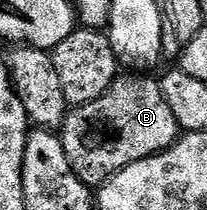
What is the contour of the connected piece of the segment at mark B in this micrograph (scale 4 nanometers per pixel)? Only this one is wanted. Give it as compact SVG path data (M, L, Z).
M120 74L94 102L73 107L64 118L58 135L78 178L96 190L114 174L142 158L150 158L174 146L182 130L160 89L159 79L148 74Z

